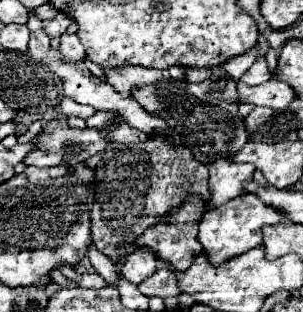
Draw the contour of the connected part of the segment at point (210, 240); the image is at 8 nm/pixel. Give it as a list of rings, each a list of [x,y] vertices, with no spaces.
[[[241,194],[239,198],[233,198],[223,206],[217,206],[213,210],[209,208],[199,222],[197,238],[203,244],[203,254],[207,254],[209,262],[213,266],[219,266],[221,262],[227,262],[259,246],[259,228],[265,224],[275,224],[279,220],[283,220],[283,214],[279,214],[279,210],[271,210],[271,206],[263,206],[263,202],[255,198],[255,194]]]

